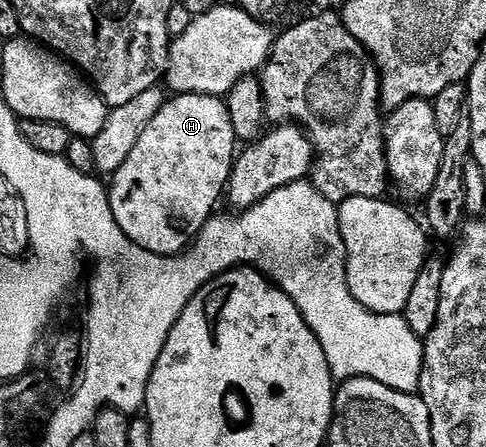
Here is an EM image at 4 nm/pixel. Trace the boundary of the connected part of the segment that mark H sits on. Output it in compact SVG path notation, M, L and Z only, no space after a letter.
M180 93L171 96L162 104L160 111L156 111L156 119L152 119L152 123L148 123L148 127L144 127L136 147L132 147L128 159L124 159L124 167L120 167L120 171L113 173L111 181L114 182L109 182L108 192L112 215L116 215L116 223L120 223L120 231L124 231L124 235L128 235L128 239L132 239L132 243L136 243L161 257L173 257L186 252L187 249L191 248L194 238L202 230L204 223L208 223L208 219L215 216L217 209L214 208L217 207L218 200L220 202L223 200L226 186L230 184L230 171L234 167L236 156L234 145L236 146L236 138L232 131L232 119L228 115L228 107L223 98L196 95L195 93Z

